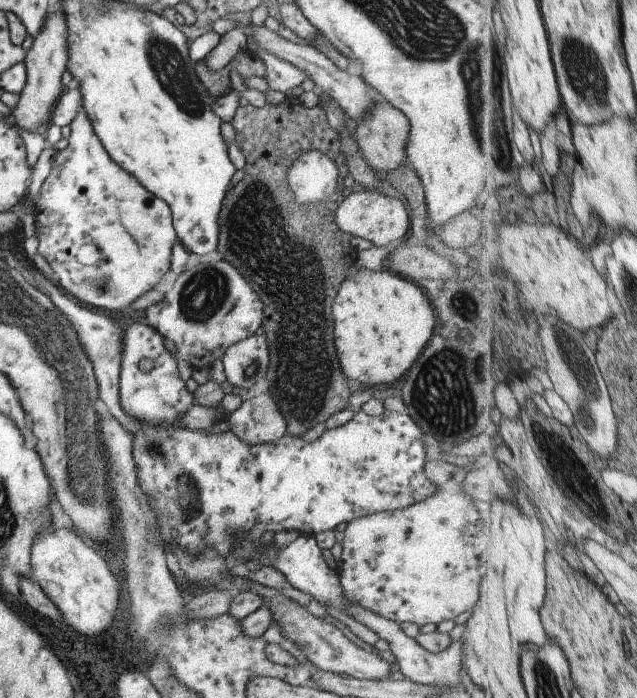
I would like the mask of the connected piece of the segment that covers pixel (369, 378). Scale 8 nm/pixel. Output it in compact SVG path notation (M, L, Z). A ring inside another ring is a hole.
M386 267L378 270L361 268L354 278L343 280L334 298L334 344L344 376L357 380L363 388L390 386L401 380L431 340L436 326L436 315L431 297L414 281L392 274Z

